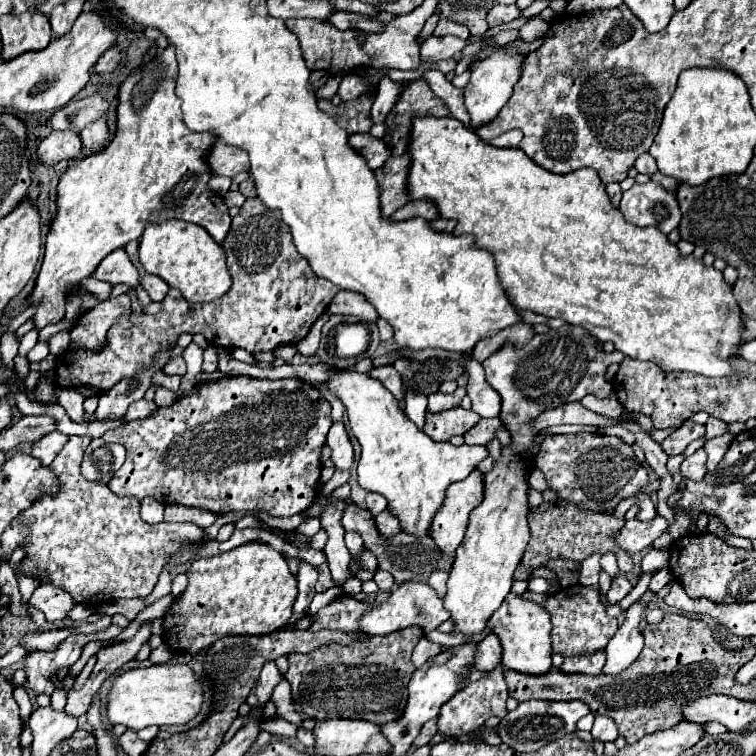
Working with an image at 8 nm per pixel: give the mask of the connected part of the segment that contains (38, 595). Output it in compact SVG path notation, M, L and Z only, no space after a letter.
M39 585L33 591L29 603L33 607L41 609L45 613L47 621L51 621L51 623L63 621L69 615L69 611L77 605L73 595L69 595L65 589L61 589L57 585Z

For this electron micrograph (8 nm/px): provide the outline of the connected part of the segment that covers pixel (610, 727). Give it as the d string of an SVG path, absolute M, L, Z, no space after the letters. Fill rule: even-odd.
M595 715L595 723L593 723L593 729L591 729L593 737L597 741L615 741L617 739L617 725L611 717L605 717L605 715Z

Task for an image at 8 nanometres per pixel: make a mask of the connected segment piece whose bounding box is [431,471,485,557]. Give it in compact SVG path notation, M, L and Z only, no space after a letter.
M473 471L463 481L449 485L445 501L431 523L431 537L437 541L443 553L453 557L469 525L469 513L481 505L483 495L485 481L481 471Z

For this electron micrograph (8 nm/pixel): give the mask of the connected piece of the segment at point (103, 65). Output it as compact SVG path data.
M113 47L113 49L109 49L109 51L105 51L101 55L101 59L95 63L93 71L97 71L97 73L111 73L119 65L119 61L121 61L121 53L119 53L117 47Z

